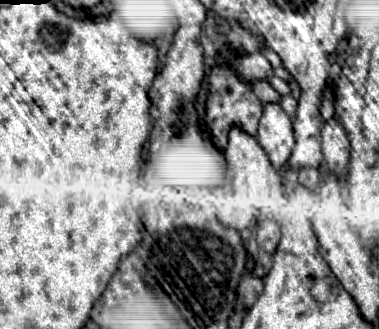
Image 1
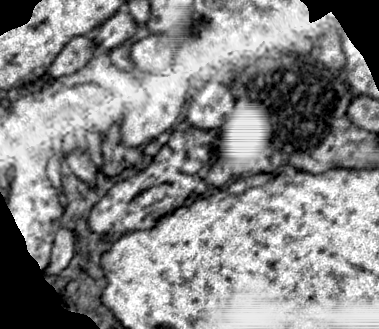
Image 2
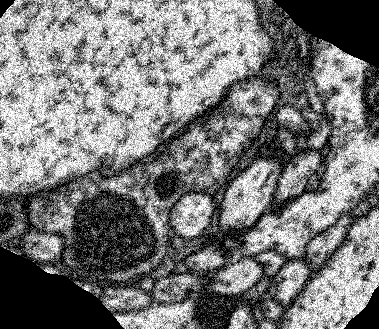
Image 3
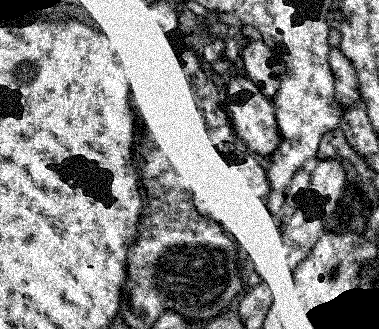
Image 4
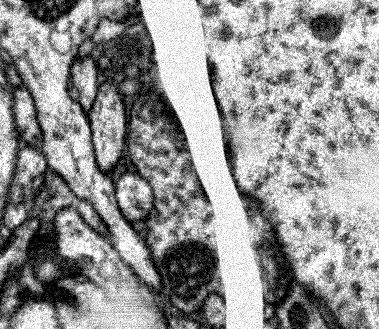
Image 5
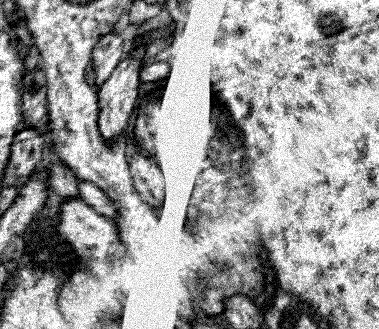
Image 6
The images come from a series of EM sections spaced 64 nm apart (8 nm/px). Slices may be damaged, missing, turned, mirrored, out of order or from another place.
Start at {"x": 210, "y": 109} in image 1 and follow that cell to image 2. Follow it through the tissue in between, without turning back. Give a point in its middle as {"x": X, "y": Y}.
{"x": 117, "y": 156}

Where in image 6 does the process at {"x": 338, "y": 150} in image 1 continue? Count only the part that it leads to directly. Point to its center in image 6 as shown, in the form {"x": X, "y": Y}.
{"x": 33, "y": 110}

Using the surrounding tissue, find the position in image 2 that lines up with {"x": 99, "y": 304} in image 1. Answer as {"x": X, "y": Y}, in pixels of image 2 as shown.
{"x": 370, "y": 163}

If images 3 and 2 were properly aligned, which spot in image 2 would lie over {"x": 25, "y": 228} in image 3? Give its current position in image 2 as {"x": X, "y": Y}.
{"x": 373, "y": 137}

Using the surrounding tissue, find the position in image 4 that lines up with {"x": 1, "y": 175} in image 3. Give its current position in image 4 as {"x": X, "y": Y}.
{"x": 87, "y": 328}

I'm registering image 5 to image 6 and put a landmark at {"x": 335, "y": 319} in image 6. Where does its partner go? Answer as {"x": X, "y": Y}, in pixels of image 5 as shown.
{"x": 344, "y": 307}

